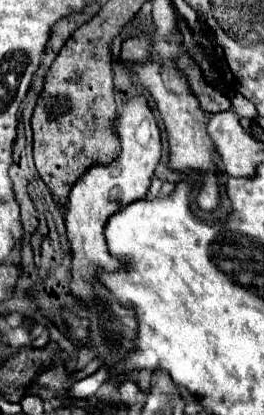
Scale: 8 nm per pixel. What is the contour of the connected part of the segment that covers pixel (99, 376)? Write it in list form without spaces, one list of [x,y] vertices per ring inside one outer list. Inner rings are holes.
[[[103,367],[103,369],[99,369],[99,371],[95,371],[93,375],[89,375],[89,377],[81,379],[81,381],[77,381],[77,383],[73,385],[73,389],[71,389],[71,395],[77,397],[77,399],[91,397],[91,395],[95,395],[95,391],[105,383],[107,377],[109,377],[109,371]]]

